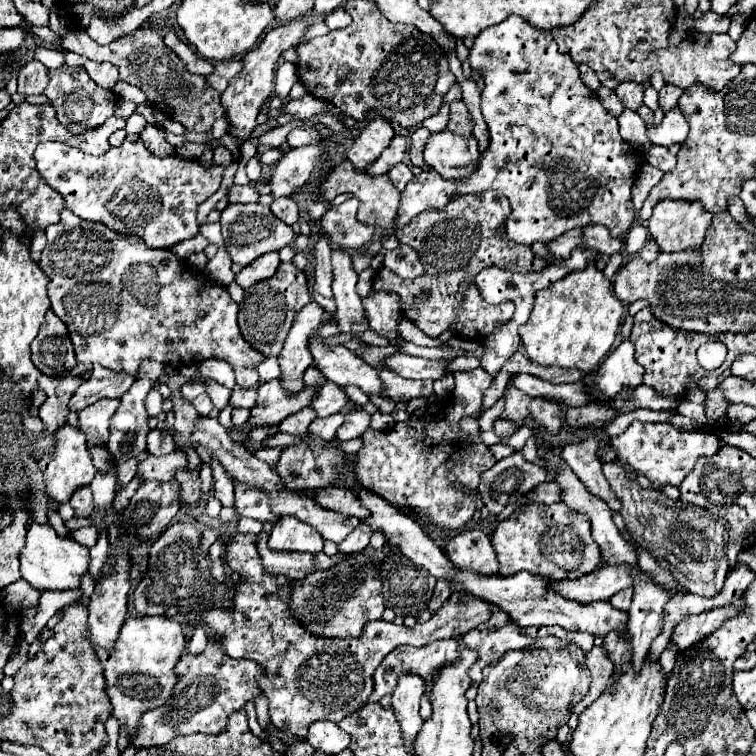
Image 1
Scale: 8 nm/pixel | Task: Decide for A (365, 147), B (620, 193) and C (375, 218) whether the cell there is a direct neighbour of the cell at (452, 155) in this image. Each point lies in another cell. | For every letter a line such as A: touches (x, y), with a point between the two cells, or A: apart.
A: apart
B: touches (457, 177)
C: apart

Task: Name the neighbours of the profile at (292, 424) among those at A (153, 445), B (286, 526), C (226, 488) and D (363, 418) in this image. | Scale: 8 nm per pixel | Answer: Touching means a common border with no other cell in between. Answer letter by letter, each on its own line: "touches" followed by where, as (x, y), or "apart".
A: apart
B: apart
C: apart
D: apart

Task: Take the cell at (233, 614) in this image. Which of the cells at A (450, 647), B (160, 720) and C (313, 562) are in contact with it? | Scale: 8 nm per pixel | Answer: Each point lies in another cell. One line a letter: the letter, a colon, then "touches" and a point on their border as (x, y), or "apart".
A: touches (392, 650)
B: touches (242, 658)
C: touches (264, 566)

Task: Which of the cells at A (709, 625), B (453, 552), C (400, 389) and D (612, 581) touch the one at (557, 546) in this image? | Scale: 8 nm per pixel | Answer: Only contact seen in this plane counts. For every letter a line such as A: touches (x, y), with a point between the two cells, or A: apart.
A: apart
B: touches (495, 554)
C: apart
D: touches (577, 577)

